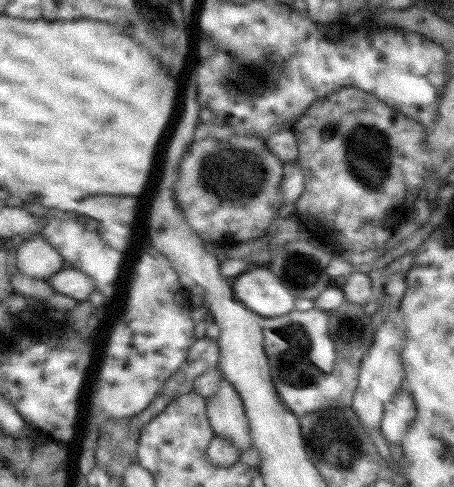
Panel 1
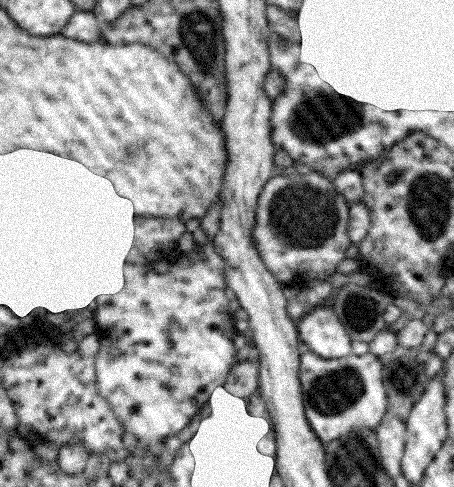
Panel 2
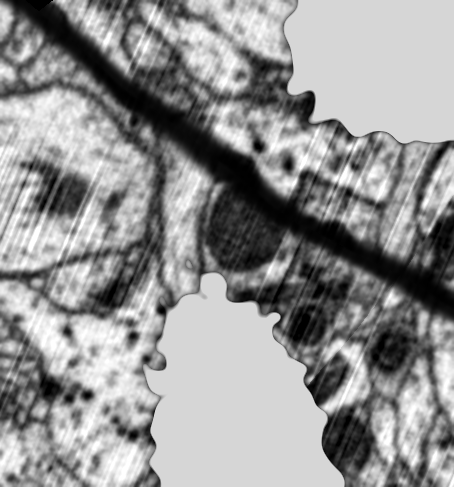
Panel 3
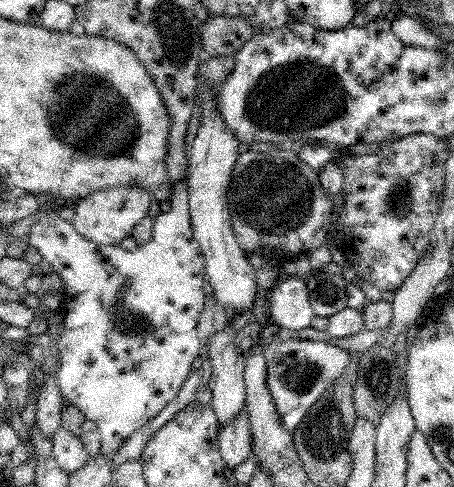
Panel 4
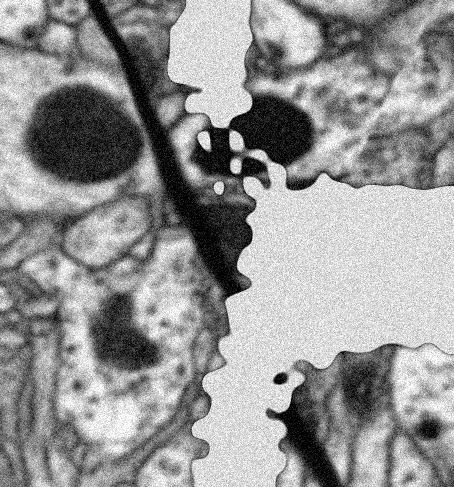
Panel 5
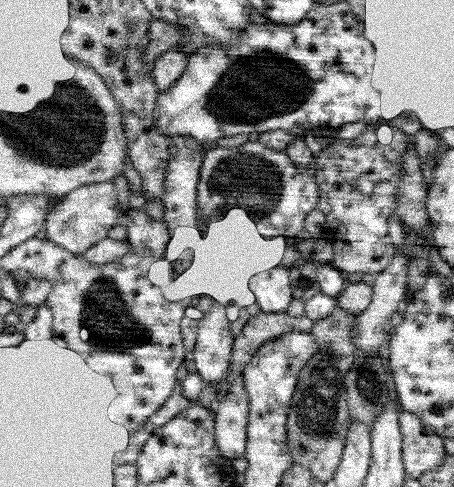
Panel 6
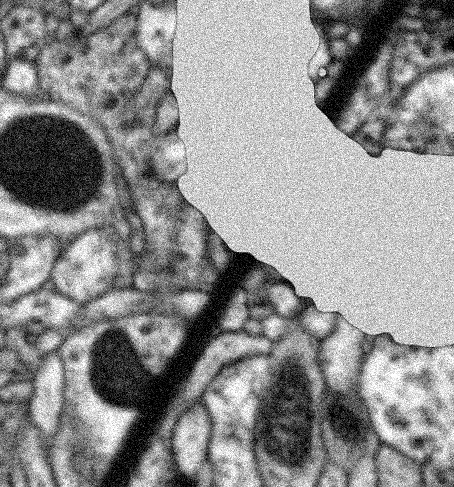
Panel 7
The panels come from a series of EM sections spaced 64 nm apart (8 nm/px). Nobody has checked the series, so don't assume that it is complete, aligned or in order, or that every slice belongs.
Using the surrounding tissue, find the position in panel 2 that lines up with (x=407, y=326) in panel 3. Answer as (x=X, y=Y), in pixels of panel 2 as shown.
(x=419, y=366)

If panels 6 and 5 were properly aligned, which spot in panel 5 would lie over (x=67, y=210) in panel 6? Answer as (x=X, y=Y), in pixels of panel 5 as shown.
(x=86, y=225)

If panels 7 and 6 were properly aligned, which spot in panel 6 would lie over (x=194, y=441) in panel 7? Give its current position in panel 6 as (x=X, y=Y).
(x=235, y=420)

